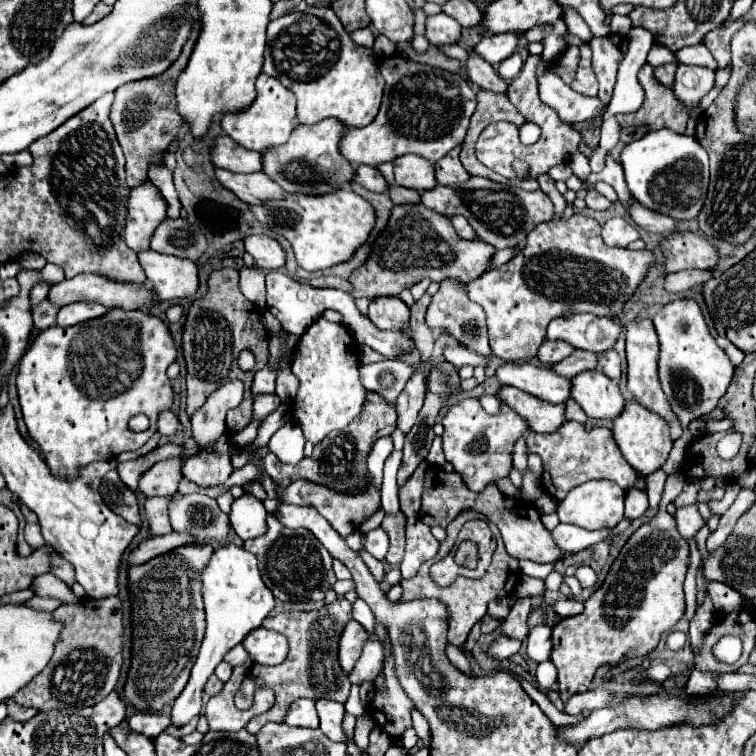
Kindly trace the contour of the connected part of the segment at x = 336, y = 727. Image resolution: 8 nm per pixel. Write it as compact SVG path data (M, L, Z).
M317 700L317 712L321 718L321 730L327 738L335 740L335 742L347 742L347 736L343 732L343 714L345 714L345 706L333 700Z

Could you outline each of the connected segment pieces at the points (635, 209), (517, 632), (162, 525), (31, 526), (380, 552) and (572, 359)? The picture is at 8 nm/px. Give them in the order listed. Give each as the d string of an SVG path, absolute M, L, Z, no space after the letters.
M631 198L631 204L627 208L629 216L633 218L633 222L641 228L645 228L647 232L655 232L655 234L661 234L661 236L667 236L671 232L677 230L677 224L673 218L665 216L665 214L657 214L645 206L641 206L635 198Z
M519 598L517 604L511 608L507 620L501 624L501 630L505 636L515 638L515 640L525 640L527 638L527 618L531 612L532 604L529 598Z
M147 498L145 502L145 512L147 512L147 520L149 520L153 536L169 534L173 530L169 524L169 516L167 516L169 500L171 498Z
M19 502L19 508L27 520L27 526L25 526L25 540L33 546L33 548L41 548L45 544L43 536L41 536L41 528L39 528L39 522L37 522L37 516L25 506Z
M375 528L375 530L371 530L371 532L367 532L365 536L363 536L363 542L365 542L365 550L373 556L373 558L377 558L377 560L385 560L385 554L387 554L387 550L389 550L389 536L385 534L385 530L383 528Z
M575 350L563 362L553 366L553 370L557 374L563 374L565 378L573 378L585 370L595 370L595 368L597 368L597 358L595 354L589 354L587 350Z

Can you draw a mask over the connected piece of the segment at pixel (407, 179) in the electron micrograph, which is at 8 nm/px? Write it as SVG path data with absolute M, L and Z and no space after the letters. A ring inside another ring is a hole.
M415 154L399 156L393 160L393 166L395 166L395 182L399 186L425 192L437 184L435 168L427 158Z

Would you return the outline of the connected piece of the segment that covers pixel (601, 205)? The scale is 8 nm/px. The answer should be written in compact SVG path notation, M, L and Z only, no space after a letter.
M591 188L591 190L587 192L585 202L587 202L587 208L591 208L591 210L607 210L607 208L611 206L611 202L609 202L605 196L601 196L595 188Z

